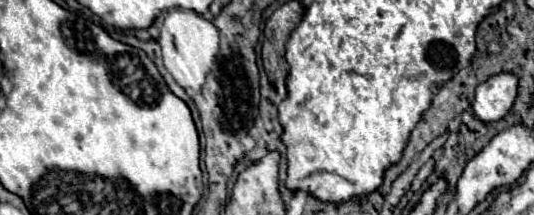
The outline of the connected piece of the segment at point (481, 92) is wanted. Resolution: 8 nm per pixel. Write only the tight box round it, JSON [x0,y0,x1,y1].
[471,75,517,121]

